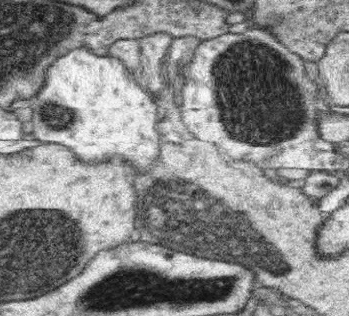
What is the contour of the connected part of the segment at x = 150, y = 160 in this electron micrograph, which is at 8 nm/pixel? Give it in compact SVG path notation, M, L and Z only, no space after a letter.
M77 47L57 57L43 71L43 77L43 85L28 99L34 111L30 123L35 139L67 145L83 161L99 161L105 155L127 155L127 161L137 161L143 155L143 169L155 163L159 153L159 132L155 131L157 99L137 84L132 71L118 57L95 55L89 48Z

